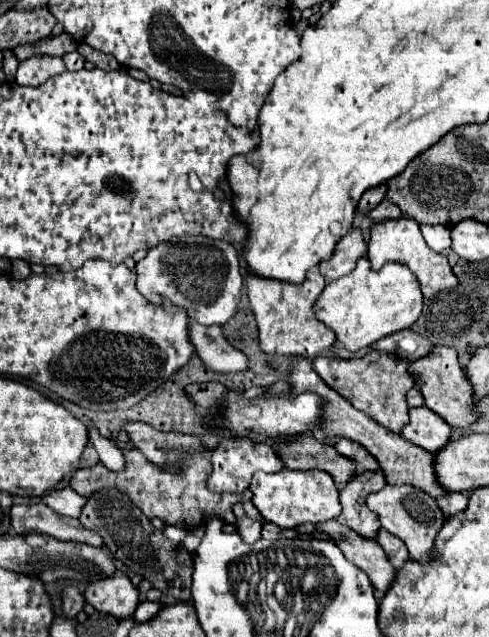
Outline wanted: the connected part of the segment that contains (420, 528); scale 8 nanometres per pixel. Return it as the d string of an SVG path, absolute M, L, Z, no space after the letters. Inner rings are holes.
M409 483L385 485L381 491L367 495L367 507L379 515L383 529L387 529L391 535L399 537L407 545L409 555L413 559L417 559L417 561L429 559L433 539L439 533L443 519L445 519L445 515L441 513L441 509L437 507L437 503L431 495L427 495L425 491L421 491Z

